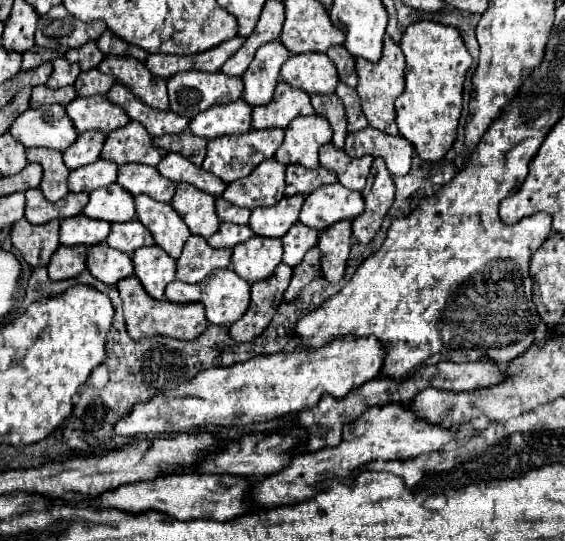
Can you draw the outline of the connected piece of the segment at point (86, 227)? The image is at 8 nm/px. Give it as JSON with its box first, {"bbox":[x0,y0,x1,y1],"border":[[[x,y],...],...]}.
{"bbox":[60,216,110,246],"border":[[[72,216],[60,222],[60,242],[64,246],[100,244],[110,232],[110,224],[104,220],[90,220],[88,216]]]}

